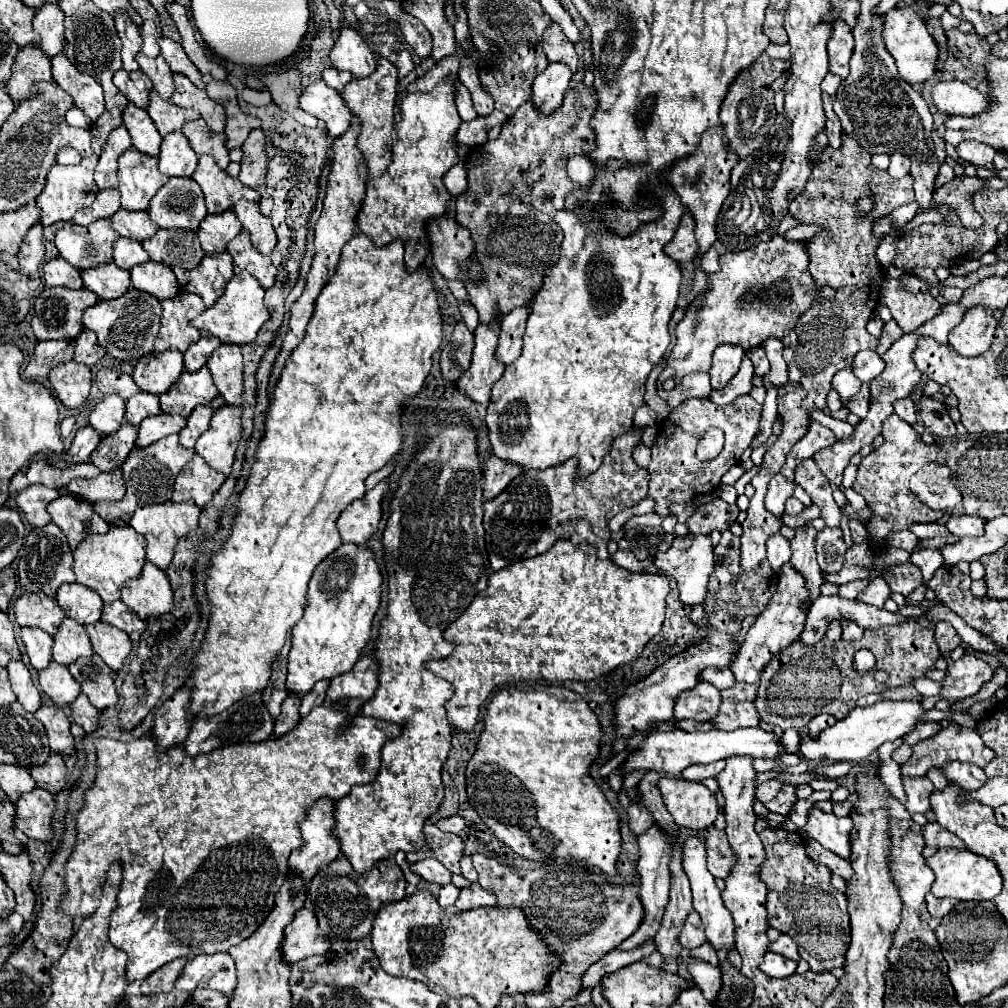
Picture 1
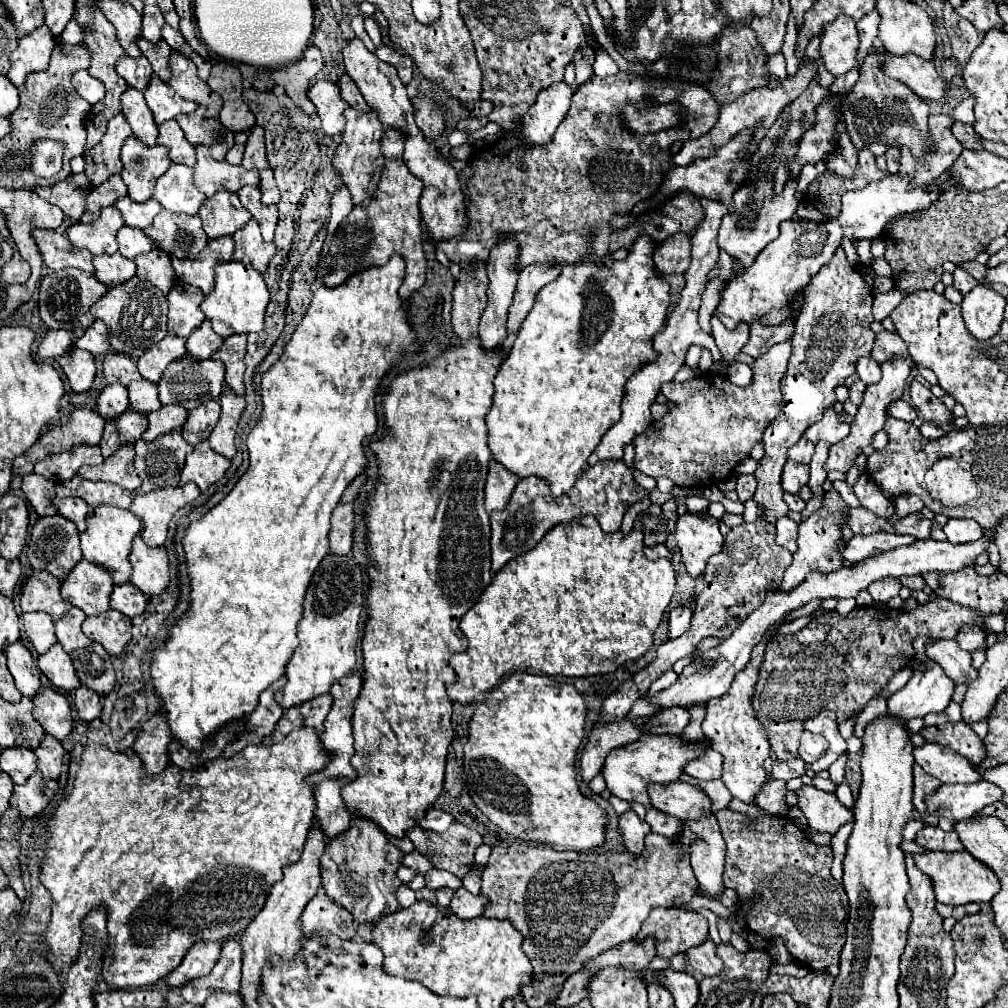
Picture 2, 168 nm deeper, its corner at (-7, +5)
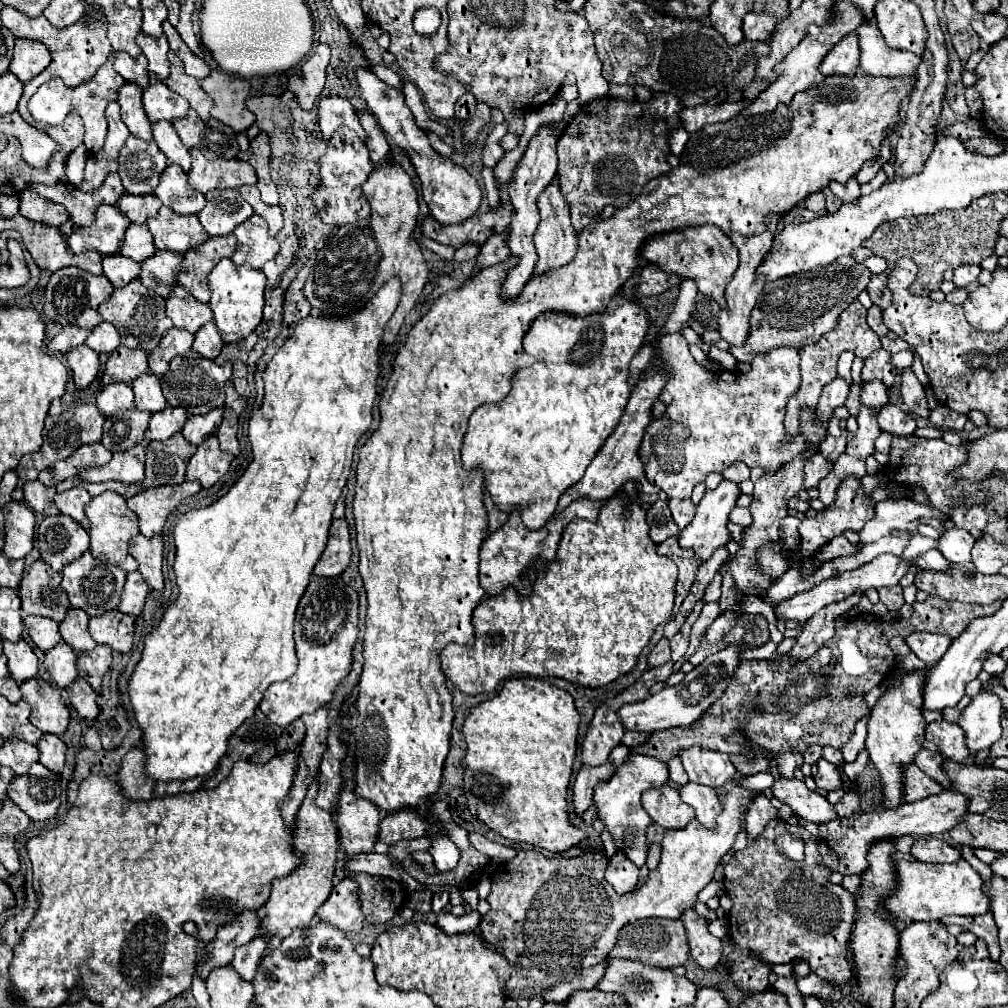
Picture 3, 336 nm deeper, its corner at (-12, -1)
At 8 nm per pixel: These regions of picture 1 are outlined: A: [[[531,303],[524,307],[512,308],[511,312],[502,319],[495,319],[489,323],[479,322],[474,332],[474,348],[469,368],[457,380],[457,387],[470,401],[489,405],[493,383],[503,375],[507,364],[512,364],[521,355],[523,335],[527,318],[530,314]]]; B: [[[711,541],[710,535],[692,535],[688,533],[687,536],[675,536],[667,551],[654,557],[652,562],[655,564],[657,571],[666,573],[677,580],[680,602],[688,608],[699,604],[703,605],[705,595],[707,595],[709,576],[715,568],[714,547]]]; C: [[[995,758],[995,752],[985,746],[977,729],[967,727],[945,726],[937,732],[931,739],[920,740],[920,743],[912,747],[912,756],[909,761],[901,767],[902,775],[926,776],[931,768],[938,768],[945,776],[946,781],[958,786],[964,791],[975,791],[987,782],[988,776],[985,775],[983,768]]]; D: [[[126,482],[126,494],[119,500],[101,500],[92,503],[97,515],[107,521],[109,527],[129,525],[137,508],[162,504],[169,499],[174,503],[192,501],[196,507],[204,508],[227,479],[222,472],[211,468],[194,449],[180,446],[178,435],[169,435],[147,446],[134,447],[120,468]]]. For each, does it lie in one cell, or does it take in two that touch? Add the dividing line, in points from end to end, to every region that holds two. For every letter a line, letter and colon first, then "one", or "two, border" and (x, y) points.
A: two, border (500, 319), (495, 354), (505, 365)
B: one
C: two, border (939, 768), (952, 760), (975, 763), (982, 768)
D: two, border (196, 453), (182, 466), (175, 476), (170, 498)

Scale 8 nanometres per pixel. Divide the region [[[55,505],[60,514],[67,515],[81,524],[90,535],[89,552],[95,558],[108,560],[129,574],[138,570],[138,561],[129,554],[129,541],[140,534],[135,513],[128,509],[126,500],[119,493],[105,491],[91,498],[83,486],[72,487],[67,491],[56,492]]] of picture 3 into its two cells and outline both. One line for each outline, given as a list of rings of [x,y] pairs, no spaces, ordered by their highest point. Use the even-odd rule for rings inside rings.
[[[83,486],[72,487],[67,491],[56,492],[54,496],[55,505],[60,514],[67,515],[86,530],[90,527],[90,522],[85,514],[85,506],[91,499],[90,493]]]
[[[105,491],[90,499],[84,508],[90,522],[88,533],[90,535],[89,552],[95,558],[108,560],[129,574],[138,570],[138,561],[129,554],[129,541],[140,534],[138,520],[135,513],[128,509],[126,500],[119,493]]]

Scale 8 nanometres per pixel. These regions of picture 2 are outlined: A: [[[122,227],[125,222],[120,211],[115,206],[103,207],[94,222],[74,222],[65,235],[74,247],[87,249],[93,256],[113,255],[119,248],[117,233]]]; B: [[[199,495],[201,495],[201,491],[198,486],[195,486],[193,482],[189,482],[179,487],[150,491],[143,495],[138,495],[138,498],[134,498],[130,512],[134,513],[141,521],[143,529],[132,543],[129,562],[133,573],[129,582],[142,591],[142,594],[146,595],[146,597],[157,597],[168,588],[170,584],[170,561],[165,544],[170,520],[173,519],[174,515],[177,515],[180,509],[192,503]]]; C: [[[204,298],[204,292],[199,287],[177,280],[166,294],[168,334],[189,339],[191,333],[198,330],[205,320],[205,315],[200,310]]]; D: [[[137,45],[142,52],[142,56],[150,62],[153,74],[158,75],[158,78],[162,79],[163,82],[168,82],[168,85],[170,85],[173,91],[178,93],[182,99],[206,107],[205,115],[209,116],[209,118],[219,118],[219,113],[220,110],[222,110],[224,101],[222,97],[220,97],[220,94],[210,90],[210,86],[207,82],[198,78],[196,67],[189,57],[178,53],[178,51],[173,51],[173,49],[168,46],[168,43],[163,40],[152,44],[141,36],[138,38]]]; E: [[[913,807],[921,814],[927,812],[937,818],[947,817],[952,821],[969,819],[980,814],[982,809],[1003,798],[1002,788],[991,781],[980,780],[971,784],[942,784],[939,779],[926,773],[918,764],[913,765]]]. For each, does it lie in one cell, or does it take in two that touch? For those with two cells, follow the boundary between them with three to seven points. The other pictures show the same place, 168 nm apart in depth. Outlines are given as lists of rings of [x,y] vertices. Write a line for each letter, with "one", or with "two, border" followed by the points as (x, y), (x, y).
A: one
B: two, border (141, 534), (142, 540), (148, 546), (164, 548)
C: one
D: two, border (172, 49), (169, 54), (169, 82)
E: two, border (943, 784), (925, 800), (927, 811)

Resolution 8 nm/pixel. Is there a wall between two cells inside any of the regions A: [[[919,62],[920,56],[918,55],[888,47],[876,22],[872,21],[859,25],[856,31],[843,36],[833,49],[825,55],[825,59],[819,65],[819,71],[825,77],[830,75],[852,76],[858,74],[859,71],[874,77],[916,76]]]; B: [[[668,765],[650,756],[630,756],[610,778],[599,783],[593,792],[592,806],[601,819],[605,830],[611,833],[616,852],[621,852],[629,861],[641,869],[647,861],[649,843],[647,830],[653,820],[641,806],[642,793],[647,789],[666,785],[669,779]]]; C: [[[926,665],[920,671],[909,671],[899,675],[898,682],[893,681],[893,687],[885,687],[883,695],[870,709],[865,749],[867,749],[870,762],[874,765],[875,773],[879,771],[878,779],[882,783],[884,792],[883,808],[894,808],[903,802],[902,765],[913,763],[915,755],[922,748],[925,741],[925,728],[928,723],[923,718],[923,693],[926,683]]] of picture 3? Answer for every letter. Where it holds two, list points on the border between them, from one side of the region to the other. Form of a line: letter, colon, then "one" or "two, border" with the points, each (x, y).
A: two, border (854, 31), (858, 38), (859, 70)
B: one
C: one

